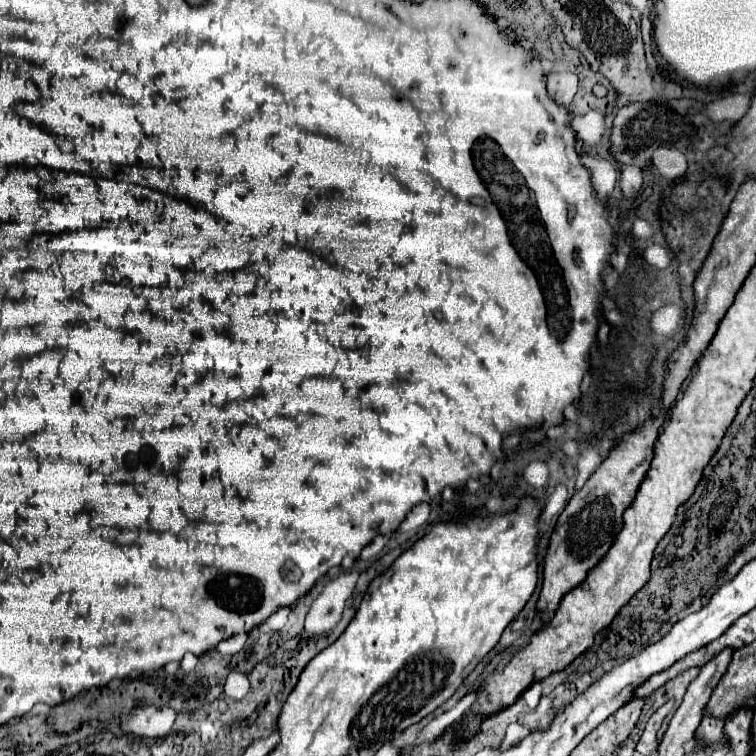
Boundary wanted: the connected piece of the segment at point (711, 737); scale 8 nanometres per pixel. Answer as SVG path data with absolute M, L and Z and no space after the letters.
M707 714L701 720L701 724L697 728L697 736L705 738L705 748L723 738L723 726L725 726L725 718L715 718L711 714Z

